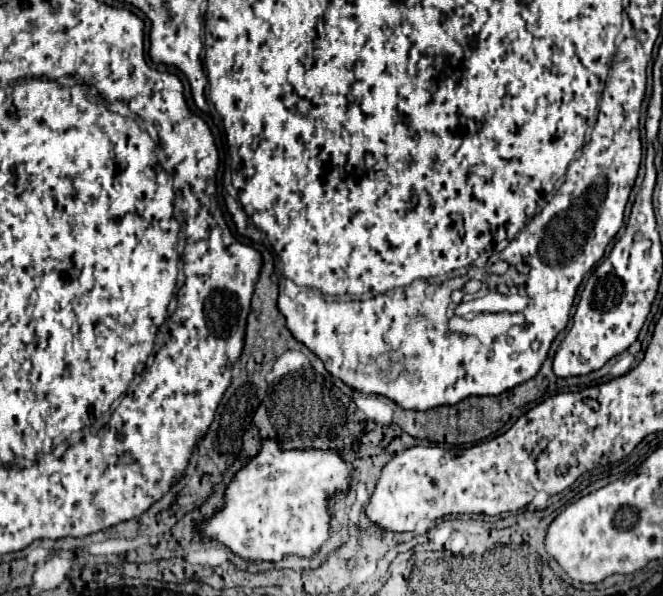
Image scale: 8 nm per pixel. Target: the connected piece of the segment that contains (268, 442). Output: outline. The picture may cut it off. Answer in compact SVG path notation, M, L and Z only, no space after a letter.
M263 439L261 441L261 449L257 451L255 457L251 457L231 479L231 483L227 485L225 493L223 493L223 507L219 511L215 511L213 515L205 517L201 523L195 525L195 531L201 535L201 539L205 541L219 541L221 545L225 545L231 553L235 553L237 557L249 561L249 563L265 563L265 561L271 561L271 563L277 563L289 555L297 555L297 557L303 557L303 559L309 559L313 557L321 545L329 539L329 523L331 523L331 513L329 513L329 503L331 499L337 495L337 493L349 493L349 487L351 487L351 473L353 469L345 463L345 459L341 457L341 453L337 449L291 449L291 451L285 451L279 447L277 439Z

